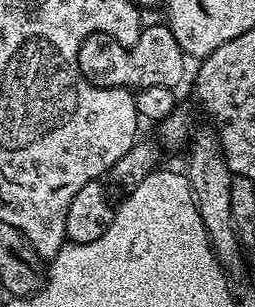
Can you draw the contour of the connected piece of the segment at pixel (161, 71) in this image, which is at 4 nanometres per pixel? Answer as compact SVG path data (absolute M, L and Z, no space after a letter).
M168 23L142 27L139 42L128 46L111 38L106 32L93 32L79 46L77 64L82 70L88 70L89 80L100 88L127 88L140 90L151 86L178 87L177 83L185 76L185 51L175 42Z

